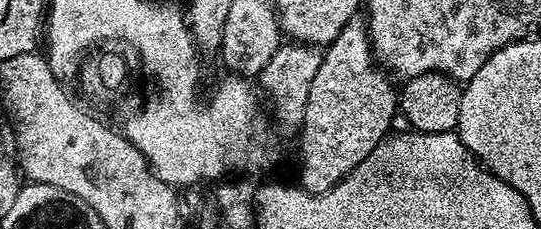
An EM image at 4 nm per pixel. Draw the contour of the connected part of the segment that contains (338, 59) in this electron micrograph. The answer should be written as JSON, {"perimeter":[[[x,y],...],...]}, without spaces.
{"perimeter":[[[356,17],[348,21],[335,40],[326,44],[321,65],[309,85],[309,101],[305,101],[303,126],[297,132],[299,147],[303,150],[303,156],[299,159],[298,186],[311,195],[324,195],[353,169],[357,169],[357,165],[365,161],[373,149],[377,149],[379,142],[387,138],[395,115],[397,119],[399,106],[397,87],[391,82],[392,76],[379,66],[371,52],[371,35],[367,32],[366,18]]]}

